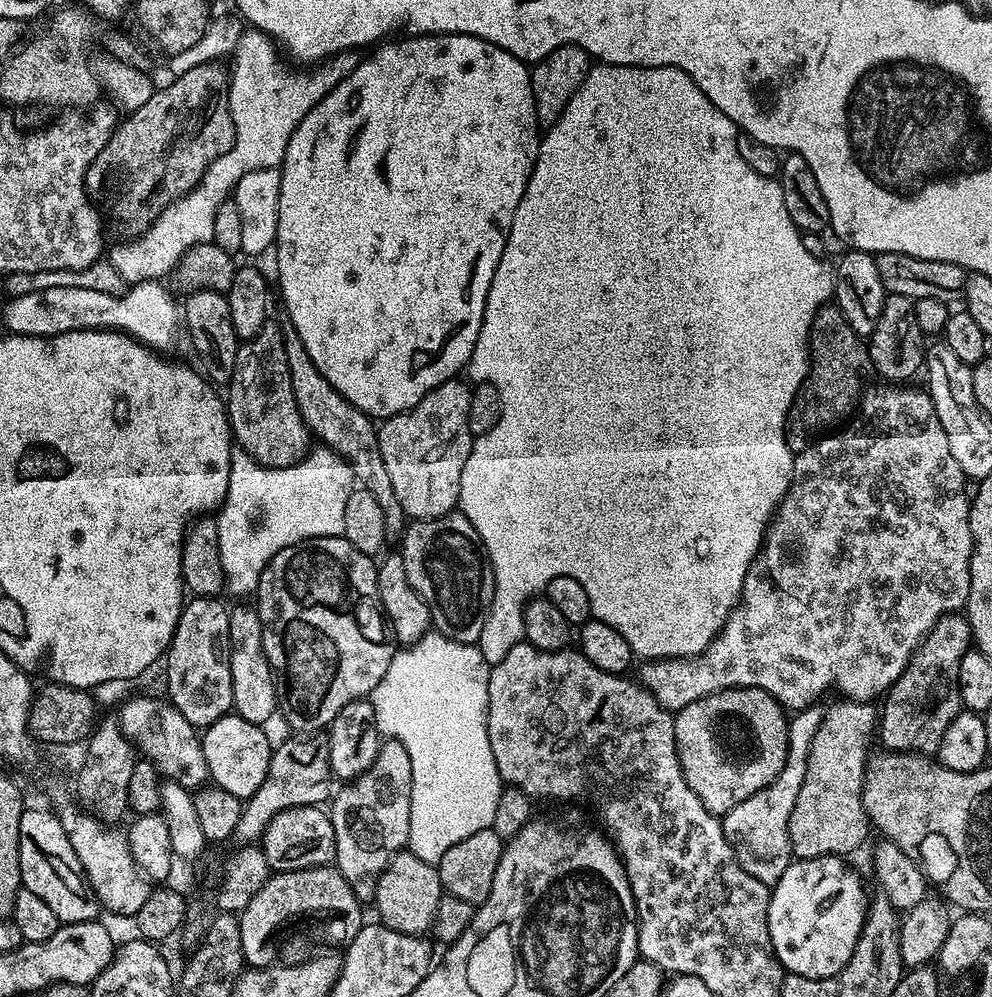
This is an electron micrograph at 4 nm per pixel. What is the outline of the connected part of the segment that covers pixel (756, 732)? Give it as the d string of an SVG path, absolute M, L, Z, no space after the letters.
M724 688L720 692L712 692L681 708L674 719L676 753L682 774L690 790L702 798L702 806L716 816L723 817L725 812L734 810L738 802L746 802L746 798L775 782L786 762L789 717L784 705L761 688Z

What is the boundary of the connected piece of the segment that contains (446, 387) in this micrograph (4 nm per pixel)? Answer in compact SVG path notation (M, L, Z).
M453 378L442 382L413 408L389 416L379 425L380 453L390 474L390 486L398 494L405 517L412 520L445 516L460 503L462 470L474 439L468 425L470 388L462 381Z

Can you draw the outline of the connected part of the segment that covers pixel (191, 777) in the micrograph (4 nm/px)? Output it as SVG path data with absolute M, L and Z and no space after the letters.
M136 696L120 708L118 723L124 735L131 738L139 751L156 765L164 780L178 782L189 790L199 789L209 783L208 767L201 737L195 724L186 722L176 705L167 699L155 700L152 696Z

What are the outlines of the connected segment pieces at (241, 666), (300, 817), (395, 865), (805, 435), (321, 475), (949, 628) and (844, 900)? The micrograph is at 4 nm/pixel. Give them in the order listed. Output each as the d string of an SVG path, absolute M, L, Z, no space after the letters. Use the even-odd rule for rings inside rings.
M255 607L232 608L228 613L230 618L230 678L232 679L232 706L235 715L241 716L251 724L267 725L267 720L277 715L278 701L276 698L276 678L272 675L272 667L262 646L262 622Z
M308 804L305 808L282 810L268 823L262 837L272 872L293 872L303 868L323 868L336 858L336 839L331 815L323 807ZM324 811L324 812L323 812Z
M401 850L392 857L386 870L376 880L374 905L379 923L402 934L419 936L431 929L435 919L437 904L440 901L440 873L436 864L427 864L413 852Z
M832 302L816 311L812 331L808 333L808 354L808 375L796 391L784 420L786 446L793 454L805 452L817 438L843 425L857 411L869 383L868 375L871 377L874 372L865 337L856 333L854 326L846 322L842 310Z
M317 445L303 459L278 468L258 463L244 449L233 449L226 498L216 516L227 593L255 593L270 558L286 546L312 537L343 535L347 499L355 487L353 468L327 445Z
M949 614L944 616L940 621L934 625L930 631L926 634L926 638L922 643L916 647L914 654L908 659L908 665L906 670L893 682L892 687L888 689L886 695L883 697L884 708L882 704L882 711L878 716L878 737L885 744L883 746L889 753L893 752L912 752L923 754L936 754L940 751L940 743L942 738L946 734L946 730L950 726L950 722L954 722L954 718L962 711L962 705L960 702L960 691L958 690L958 666L962 666L962 654L966 654L972 647L974 641L972 639L972 627L968 621L967 615L964 614Z
M819 856L809 860L796 860L788 865L786 874L771 889L768 897L768 929L774 955L780 959L785 973L802 974L802 978L839 977L850 962L854 946L864 925L866 896L864 884L844 865L839 856Z

